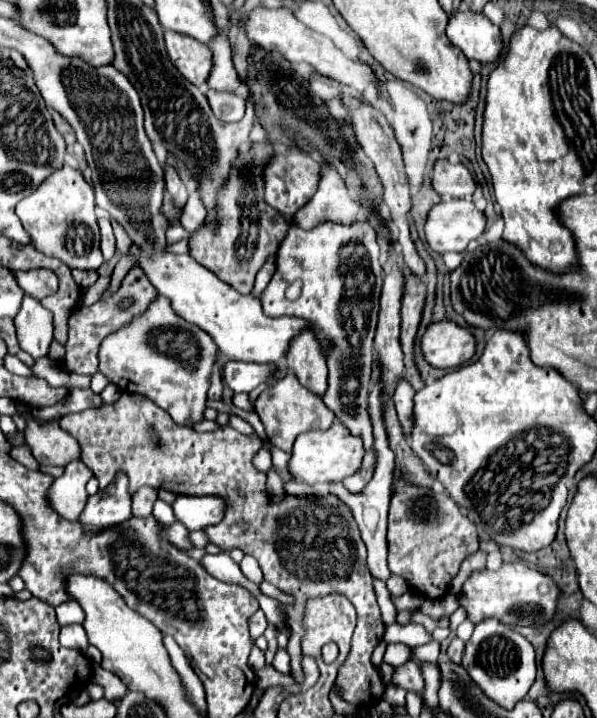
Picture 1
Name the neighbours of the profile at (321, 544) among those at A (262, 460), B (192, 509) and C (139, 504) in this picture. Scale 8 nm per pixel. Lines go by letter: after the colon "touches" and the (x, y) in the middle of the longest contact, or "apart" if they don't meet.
A: touches (253, 463)
B: touches (205, 495)
C: touches (145, 485)

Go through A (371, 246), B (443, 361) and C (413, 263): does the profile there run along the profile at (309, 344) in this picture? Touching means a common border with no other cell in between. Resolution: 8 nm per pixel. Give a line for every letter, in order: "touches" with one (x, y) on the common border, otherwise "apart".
A: touches (326, 378)
B: apart
C: apart

